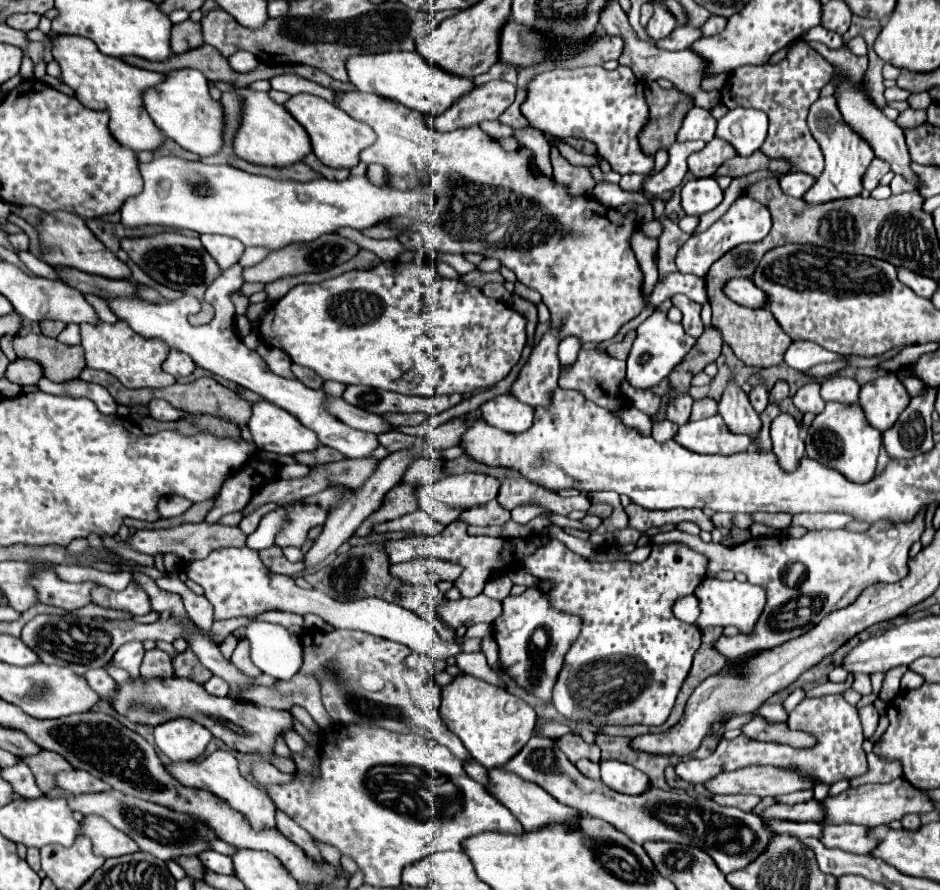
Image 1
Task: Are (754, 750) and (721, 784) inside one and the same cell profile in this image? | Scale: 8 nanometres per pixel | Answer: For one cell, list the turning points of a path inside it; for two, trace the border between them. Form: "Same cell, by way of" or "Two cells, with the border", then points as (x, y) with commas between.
Two cells, with the border (704, 784), (720, 773), (736, 771), (736, 769), (743, 769), (749, 766), (776, 766), (780, 769), (795, 770), (795, 772), (801, 774), (802, 778)

